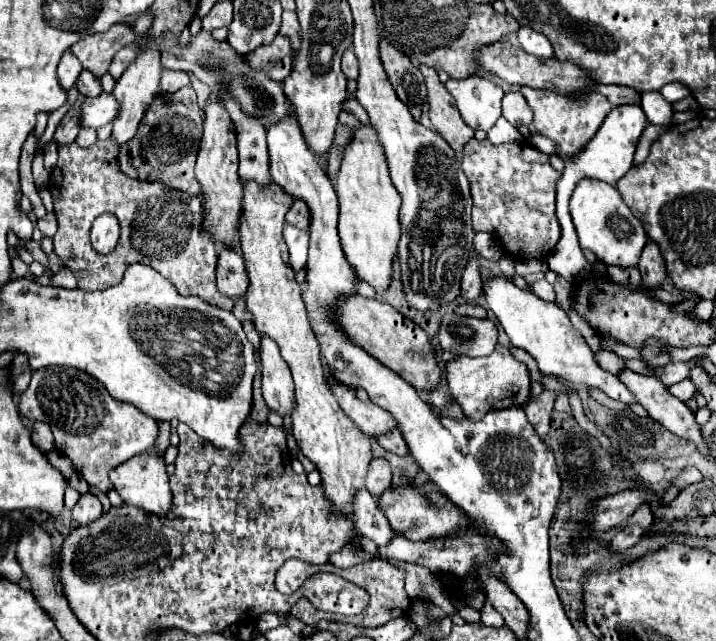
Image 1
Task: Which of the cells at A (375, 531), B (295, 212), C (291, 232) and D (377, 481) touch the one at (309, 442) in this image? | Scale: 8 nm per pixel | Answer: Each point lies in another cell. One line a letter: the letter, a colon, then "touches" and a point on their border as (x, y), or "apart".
A: touches (353, 513)
B: touches (287, 210)
C: touches (287, 249)
D: touches (366, 473)

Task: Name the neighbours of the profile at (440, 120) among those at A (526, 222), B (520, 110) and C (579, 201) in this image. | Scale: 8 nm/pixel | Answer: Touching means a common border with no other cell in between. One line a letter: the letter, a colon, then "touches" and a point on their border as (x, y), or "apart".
A: touches (466, 143)
B: apart
C: apart

